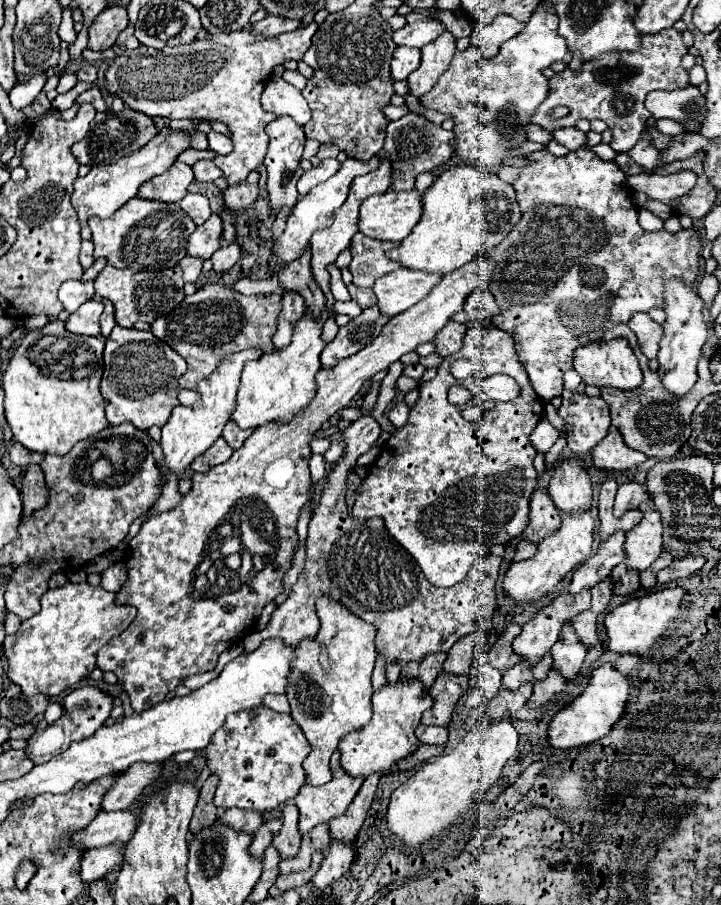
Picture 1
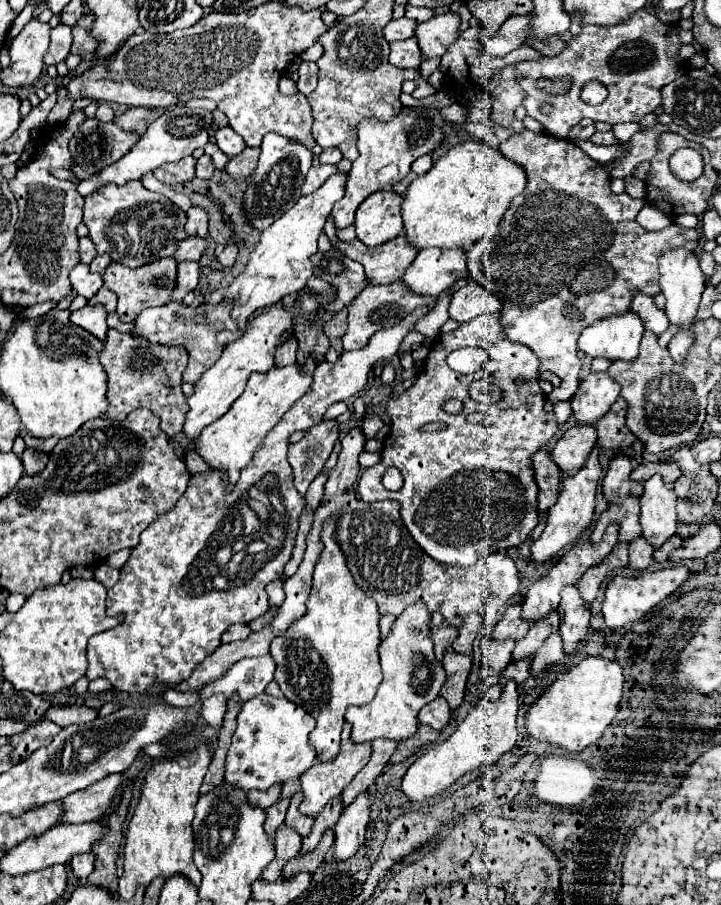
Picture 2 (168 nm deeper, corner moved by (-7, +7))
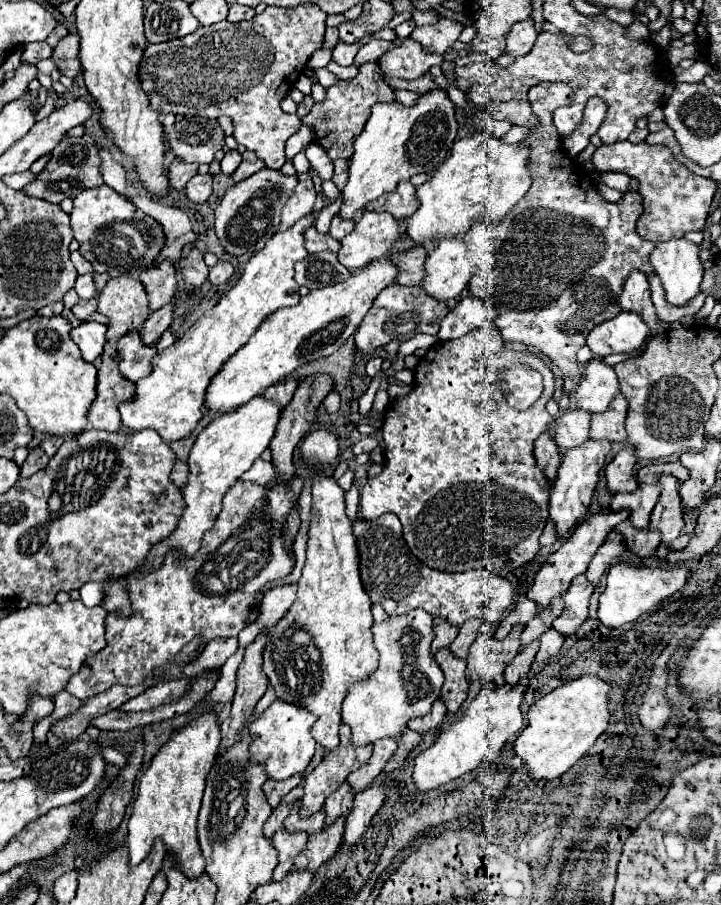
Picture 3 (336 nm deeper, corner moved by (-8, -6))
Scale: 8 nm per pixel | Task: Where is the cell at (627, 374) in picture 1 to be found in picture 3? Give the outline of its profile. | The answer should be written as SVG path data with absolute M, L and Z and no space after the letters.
M620 312L612 320L598 324L586 338L592 354L604 358L608 354L636 354L648 336L648 326L638 312Z

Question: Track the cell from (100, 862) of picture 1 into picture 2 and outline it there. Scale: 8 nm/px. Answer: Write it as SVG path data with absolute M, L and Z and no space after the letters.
M81 853L71 859L71 869L79 879L87 879L95 869L95 853Z

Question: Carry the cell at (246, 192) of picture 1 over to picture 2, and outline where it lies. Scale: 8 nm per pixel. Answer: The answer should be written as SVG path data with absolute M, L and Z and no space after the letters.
M243 149L237 157L231 157L225 171L233 179L249 179L257 167L259 161L259 149Z

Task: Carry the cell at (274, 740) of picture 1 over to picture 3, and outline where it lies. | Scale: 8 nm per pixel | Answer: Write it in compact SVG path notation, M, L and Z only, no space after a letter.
M274 700L256 722L250 726L252 734L252 762L260 762L266 766L266 772L274 780L290 778L292 774L304 772L304 768L310 764L310 758L314 756L316 740L312 738L310 730L316 722L316 716L310 714L304 706Z

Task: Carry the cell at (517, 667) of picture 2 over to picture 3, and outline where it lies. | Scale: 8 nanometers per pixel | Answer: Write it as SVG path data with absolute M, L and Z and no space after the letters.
M534 640L528 646L520 648L520 652L516 654L516 658L506 666L506 672L504 672L506 682L516 684L530 670L530 664L532 664L536 652L538 652L538 640Z

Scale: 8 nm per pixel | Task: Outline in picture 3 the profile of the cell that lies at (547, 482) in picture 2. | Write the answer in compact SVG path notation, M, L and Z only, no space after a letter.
M542 432L538 438L536 438L536 448L534 448L534 454L536 454L536 460L538 460L538 466L544 470L546 478L554 480L556 478L556 470L562 462L562 456L560 456L560 450L556 446L556 442L552 440L552 436L548 432Z

